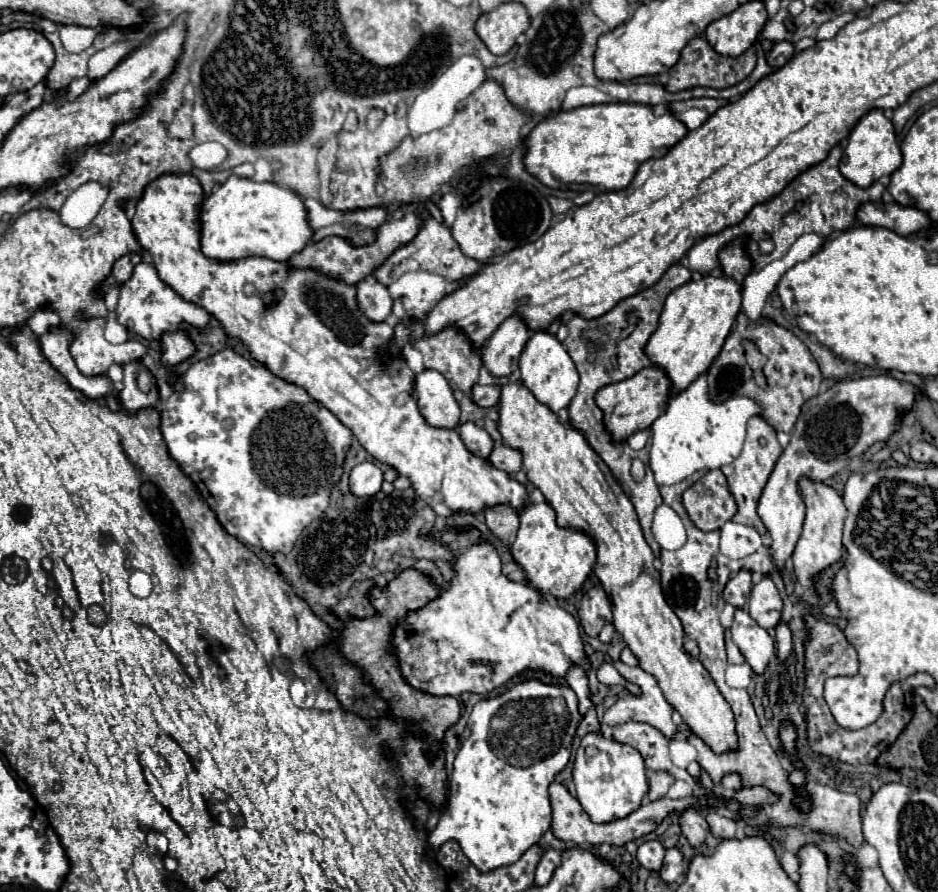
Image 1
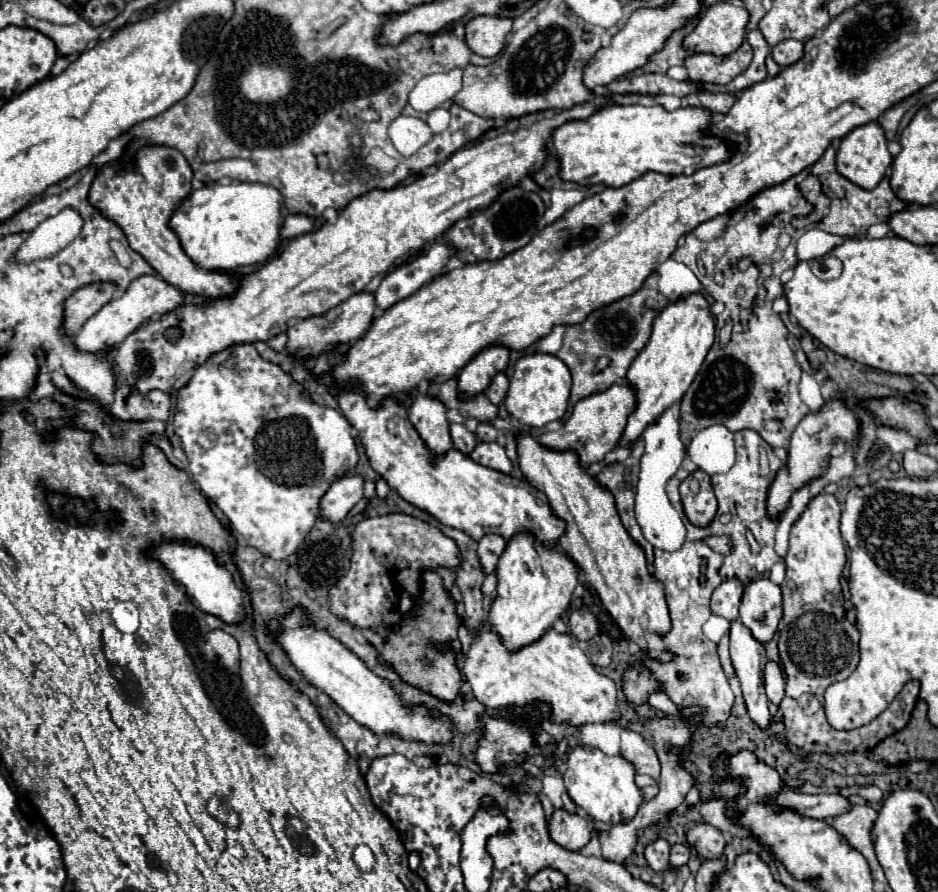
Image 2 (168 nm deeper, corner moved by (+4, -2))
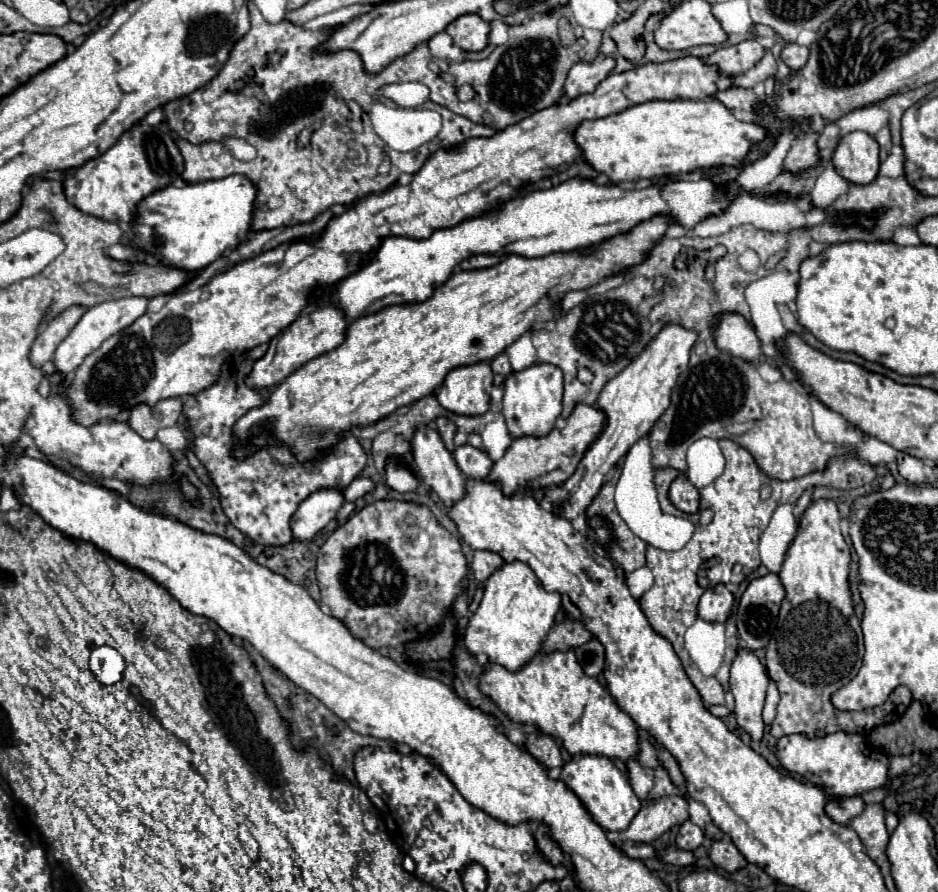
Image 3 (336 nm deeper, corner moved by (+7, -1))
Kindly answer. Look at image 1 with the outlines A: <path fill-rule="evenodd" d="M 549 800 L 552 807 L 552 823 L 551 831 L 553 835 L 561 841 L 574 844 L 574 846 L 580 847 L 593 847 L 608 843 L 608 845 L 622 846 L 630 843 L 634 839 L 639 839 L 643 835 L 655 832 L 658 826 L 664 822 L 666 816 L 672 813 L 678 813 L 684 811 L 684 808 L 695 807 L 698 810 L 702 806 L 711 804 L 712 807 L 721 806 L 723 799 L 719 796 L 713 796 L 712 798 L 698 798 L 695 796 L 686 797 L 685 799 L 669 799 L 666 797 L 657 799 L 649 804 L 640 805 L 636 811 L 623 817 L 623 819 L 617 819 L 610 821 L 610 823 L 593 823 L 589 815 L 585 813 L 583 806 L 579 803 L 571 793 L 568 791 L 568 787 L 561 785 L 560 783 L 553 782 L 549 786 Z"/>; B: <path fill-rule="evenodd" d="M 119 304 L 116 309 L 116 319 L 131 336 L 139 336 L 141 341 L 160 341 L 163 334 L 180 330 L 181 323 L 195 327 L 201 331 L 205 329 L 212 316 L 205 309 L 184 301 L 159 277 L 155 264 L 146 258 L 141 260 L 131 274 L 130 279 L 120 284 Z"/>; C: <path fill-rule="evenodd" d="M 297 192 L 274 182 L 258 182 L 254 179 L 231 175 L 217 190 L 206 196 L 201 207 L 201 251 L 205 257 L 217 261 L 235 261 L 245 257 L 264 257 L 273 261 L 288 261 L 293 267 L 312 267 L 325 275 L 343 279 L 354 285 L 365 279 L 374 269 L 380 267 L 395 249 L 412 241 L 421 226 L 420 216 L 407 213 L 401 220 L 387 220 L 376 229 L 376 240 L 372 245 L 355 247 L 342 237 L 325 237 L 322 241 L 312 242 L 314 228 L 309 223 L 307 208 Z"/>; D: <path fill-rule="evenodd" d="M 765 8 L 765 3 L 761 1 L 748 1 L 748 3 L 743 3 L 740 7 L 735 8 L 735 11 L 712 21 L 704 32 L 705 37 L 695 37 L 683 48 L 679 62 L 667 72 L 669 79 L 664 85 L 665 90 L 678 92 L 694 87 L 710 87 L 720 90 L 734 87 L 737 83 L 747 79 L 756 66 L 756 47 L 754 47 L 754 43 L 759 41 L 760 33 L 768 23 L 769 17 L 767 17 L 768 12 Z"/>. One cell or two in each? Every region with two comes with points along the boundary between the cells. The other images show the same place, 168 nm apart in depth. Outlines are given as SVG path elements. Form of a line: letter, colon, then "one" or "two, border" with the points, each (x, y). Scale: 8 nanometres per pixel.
A: one
B: one
C: two, border (311, 242), (295, 252), (287, 260)
D: two, border (705, 37), (717, 51), (730, 56), (741, 54), (749, 46), (753, 46)

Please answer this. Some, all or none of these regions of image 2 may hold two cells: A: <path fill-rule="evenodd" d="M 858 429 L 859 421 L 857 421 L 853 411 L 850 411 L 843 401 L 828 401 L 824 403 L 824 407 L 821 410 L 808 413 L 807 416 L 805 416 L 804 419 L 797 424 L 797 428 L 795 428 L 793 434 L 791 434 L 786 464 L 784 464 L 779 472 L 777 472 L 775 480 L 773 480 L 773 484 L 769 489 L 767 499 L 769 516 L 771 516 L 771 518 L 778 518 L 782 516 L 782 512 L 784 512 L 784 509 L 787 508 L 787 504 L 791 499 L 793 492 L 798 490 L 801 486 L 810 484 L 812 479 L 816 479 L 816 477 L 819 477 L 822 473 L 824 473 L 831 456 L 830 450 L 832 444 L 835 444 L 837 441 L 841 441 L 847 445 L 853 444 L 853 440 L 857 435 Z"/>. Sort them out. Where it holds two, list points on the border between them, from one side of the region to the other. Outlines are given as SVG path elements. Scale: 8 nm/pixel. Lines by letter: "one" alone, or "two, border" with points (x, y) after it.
A: one

